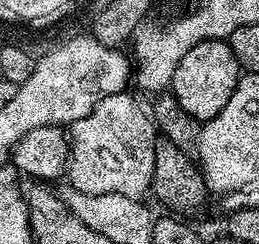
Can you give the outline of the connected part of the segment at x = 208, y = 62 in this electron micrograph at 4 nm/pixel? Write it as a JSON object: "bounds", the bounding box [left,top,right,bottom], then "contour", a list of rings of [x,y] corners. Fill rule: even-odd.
{"bounds":[169,39,240,121],"contour":[[[206,39],[193,45],[193,49],[189,49],[185,57],[181,57],[171,78],[169,91],[175,96],[181,109],[189,113],[189,117],[206,121],[217,117],[217,113],[225,109],[229,97],[233,97],[233,89],[237,85],[240,74],[237,57],[233,57],[230,42],[221,39]]]}

